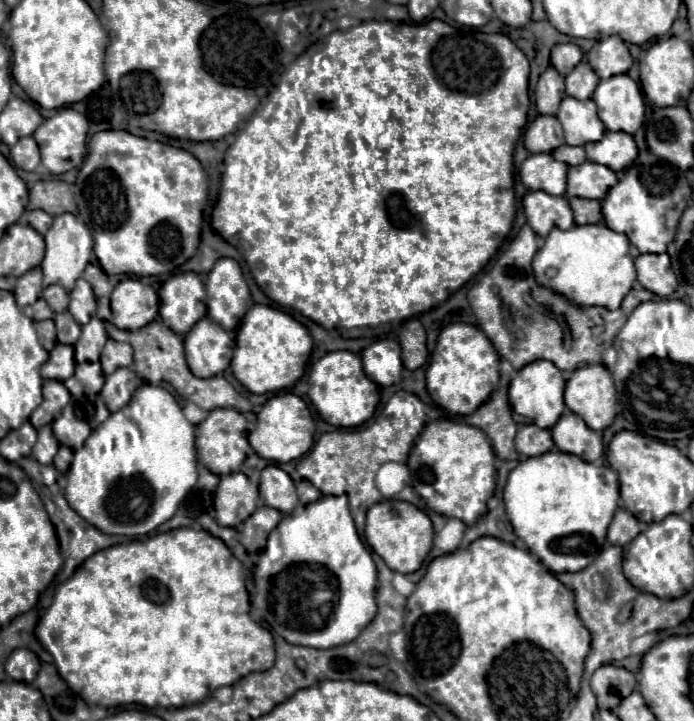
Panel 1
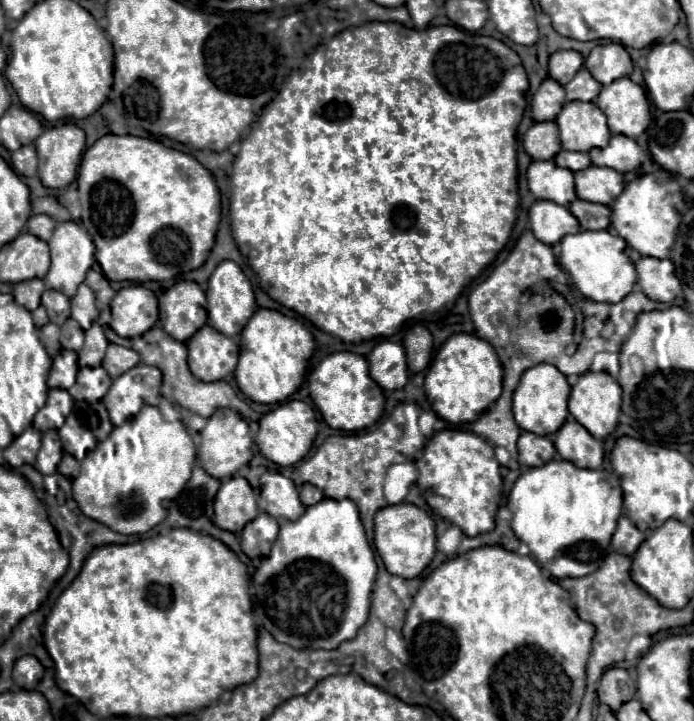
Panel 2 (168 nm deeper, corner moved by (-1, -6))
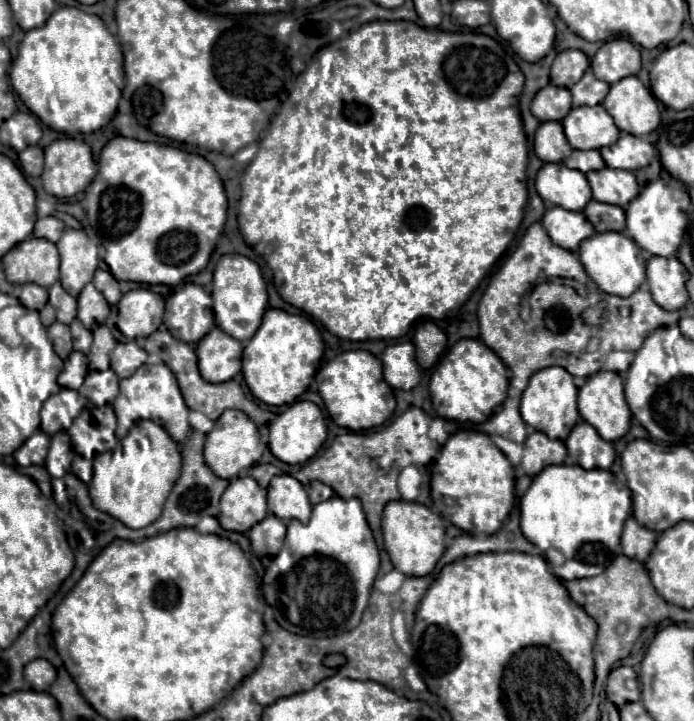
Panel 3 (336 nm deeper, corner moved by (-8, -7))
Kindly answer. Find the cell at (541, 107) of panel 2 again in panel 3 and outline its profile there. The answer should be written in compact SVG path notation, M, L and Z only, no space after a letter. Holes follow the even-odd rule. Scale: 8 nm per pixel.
M548 85L536 93L530 109L540 121L562 121L572 109L572 95L564 87Z

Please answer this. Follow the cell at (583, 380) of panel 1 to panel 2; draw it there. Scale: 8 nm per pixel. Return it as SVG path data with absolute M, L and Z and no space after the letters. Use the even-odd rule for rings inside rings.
M585 372L579 376L579 382L571 388L569 412L577 422L581 422L595 438L609 436L619 420L621 412L621 386L607 372Z

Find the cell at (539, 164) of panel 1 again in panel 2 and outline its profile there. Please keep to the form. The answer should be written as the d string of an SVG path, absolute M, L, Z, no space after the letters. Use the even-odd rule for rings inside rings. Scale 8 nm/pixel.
M553 160L531 162L527 168L527 182L535 198L549 198L551 202L561 202L561 206L569 206L569 202L577 198L573 172L559 168Z

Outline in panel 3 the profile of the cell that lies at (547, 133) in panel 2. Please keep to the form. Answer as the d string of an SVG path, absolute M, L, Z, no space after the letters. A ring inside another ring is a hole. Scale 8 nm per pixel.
M540 123L534 137L534 151L544 163L560 163L572 153L572 145L568 143L562 123Z

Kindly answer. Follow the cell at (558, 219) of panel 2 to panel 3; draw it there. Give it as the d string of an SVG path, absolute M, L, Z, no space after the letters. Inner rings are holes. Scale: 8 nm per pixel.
M550 207L542 217L542 225L548 231L552 243L564 247L566 251L578 251L580 243L596 233L592 223L584 219L584 213L562 207Z

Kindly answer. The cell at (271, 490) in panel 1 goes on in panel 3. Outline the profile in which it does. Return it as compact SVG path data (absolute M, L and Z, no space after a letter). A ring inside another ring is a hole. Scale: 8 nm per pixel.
M276 475L268 485L268 509L284 521L298 519L308 523L312 505L298 479L290 475Z

